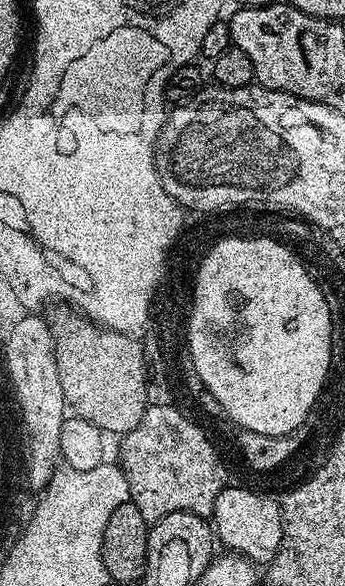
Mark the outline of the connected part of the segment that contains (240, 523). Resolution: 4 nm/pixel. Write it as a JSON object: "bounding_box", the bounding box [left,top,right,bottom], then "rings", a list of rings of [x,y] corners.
{"bounding_box":[213,487,283,567],"rings":[[[234,487],[221,491],[217,495],[215,512],[213,514],[213,533],[224,545],[224,550],[245,557],[255,562],[256,566],[266,567],[277,555],[283,542],[283,510],[278,500],[274,501],[267,493],[258,493],[258,488]]]}

